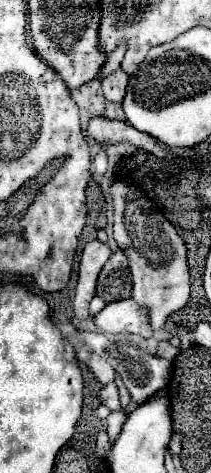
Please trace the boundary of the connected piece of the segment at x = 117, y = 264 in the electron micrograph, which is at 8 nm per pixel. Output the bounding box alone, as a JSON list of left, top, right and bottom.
[96,249,132,303]

